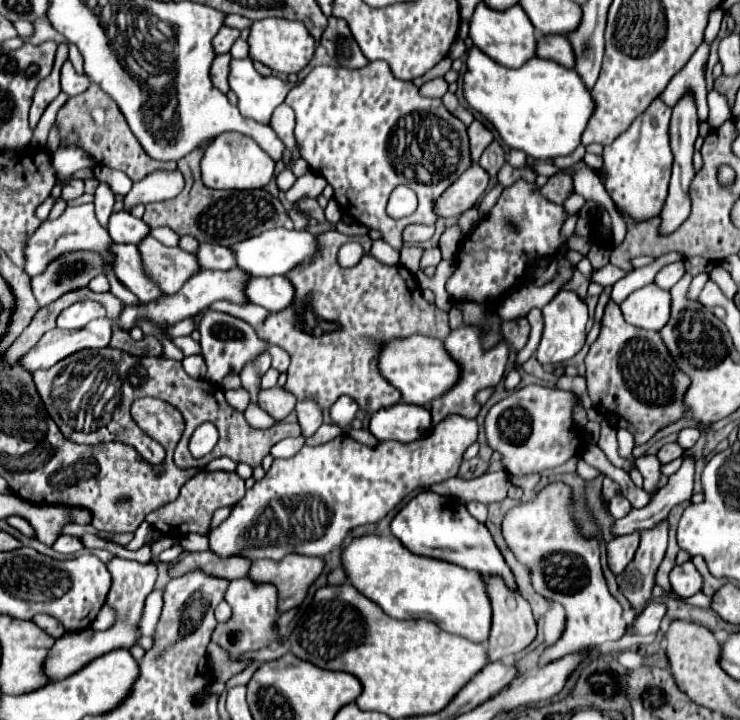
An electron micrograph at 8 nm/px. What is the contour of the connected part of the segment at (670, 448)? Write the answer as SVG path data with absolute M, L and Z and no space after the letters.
M670 442L670 444L664 444L664 446L658 450L658 460L660 460L662 464L666 464L666 462L670 462L670 460L674 460L674 458L680 458L682 454L684 454L684 450L680 448L680 444Z

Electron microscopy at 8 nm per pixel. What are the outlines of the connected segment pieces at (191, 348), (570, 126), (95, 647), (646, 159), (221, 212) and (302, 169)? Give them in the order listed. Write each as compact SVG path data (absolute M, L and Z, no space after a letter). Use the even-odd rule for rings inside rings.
M190 336L172 338L172 342L184 352L184 356L188 356L188 354L200 354L200 344L194 344L194 340Z
M476 46L470 50L466 66L468 70L464 74L464 96L468 104L494 124L500 138L510 148L522 150L530 158L536 158L536 160L554 160L558 156L572 154L580 146L582 132L586 130L596 110L596 104L590 90L586 88L586 84L574 70L566 70L564 66L558 66L556 62L546 62L542 58L532 58L530 62L526 62L526 66L518 70L510 70L510 68L500 66L492 58L488 58Z
M116 556L110 562L106 562L106 568L112 574L112 588L108 592L106 604L116 612L116 622L112 628L108 628L104 632L88 628L80 636L74 636L74 632L60 636L46 658L46 674L50 674L52 680L62 680L62 678L76 674L78 670L82 670L86 666L86 662L92 662L94 658L100 658L112 650L118 650L118 648L130 650L140 638L138 622L144 612L144 600L154 590L154 584L156 584L157 565L154 562L140 564L136 560L124 560L124 558Z
M654 98L654 102L630 124L630 128L620 134L610 146L604 146L604 168L608 172L608 182L604 184L622 214L632 218L652 218L660 214L666 194L670 172L674 164L674 154L670 148L670 114L672 108Z
M196 148L186 158L178 160L180 170L186 178L184 190L166 202L146 204L146 212L142 220L150 228L158 226L170 226L180 236L194 236L198 242L214 242L222 246L234 246L246 238L258 236L264 230L270 228L292 228L292 220L286 214L282 202L274 198L264 188L260 190L240 190L240 196L236 190L212 190L204 186L202 174L200 174L200 160L204 156L204 150ZM240 198L240 200L238 200Z
M286 150L286 160L284 160L284 164L286 164L288 168L292 168L294 176L302 176L302 174L310 172L310 166L308 166L308 162L306 162L304 158L298 158L296 162L292 162L292 160L290 160L290 152L288 152L288 150Z

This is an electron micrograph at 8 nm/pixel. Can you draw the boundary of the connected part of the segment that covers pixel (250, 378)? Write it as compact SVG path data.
M262 354L262 358L256 358L254 362L250 362L250 366L246 366L246 370L242 370L242 386L250 392L250 402L258 404L258 392L260 392L260 380L262 374L270 368L270 356Z

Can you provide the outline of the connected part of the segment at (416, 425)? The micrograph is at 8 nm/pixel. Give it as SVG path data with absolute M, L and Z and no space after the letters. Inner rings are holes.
M396 404L386 410L378 410L378 414L370 418L368 428L378 440L410 444L430 434L432 416L424 406Z

